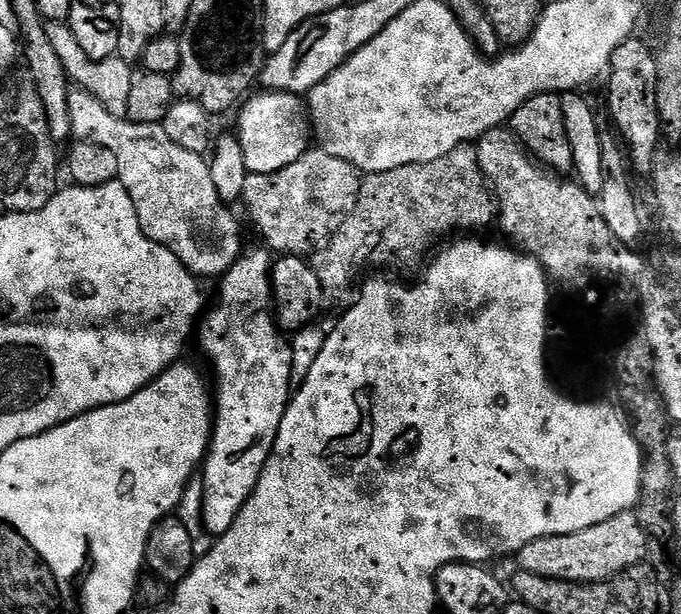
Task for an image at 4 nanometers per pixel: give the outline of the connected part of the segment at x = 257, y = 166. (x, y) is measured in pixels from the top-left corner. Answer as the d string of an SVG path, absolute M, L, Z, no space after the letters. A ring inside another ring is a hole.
M271 90L261 93L261 96L253 95L239 109L241 112L238 139L249 173L274 174L274 170L282 170L282 166L298 162L298 158L302 158L302 154L309 151L310 117L305 101L297 93Z

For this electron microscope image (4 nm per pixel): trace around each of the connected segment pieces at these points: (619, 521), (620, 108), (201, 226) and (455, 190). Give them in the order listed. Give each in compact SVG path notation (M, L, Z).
M635 511L614 514L614 518L606 518L606 522L598 522L598 526L586 526L586 530L578 530L574 534L558 534L534 538L534 542L526 542L518 554L519 571L538 574L551 580L565 580L571 584L602 584L613 578L635 569L645 563L644 555L648 552L650 537L642 522L638 522Z
M633 38L622 42L608 63L608 112L612 115L614 131L622 141L631 169L651 175L661 151L662 129L658 114L658 62L656 52L644 40Z
M83 90L69 91L68 97L73 137L106 146L118 157L119 182L126 186L126 194L134 202L146 238L166 246L197 278L220 278L229 272L245 251L246 243L235 214L218 194L214 178L210 178L209 161L170 142L163 124L135 124L110 114L103 102Z
M475 147L455 148L442 158L434 158L434 162L367 173L361 179L354 210L311 253L310 263L324 287L325 301L347 305L353 299L352 287L360 271L371 262L372 256L379 254L392 228L400 228L400 260L408 264L451 228L471 233L468 232L471 228L484 228L491 220L493 223L497 212L494 193L478 166Z

